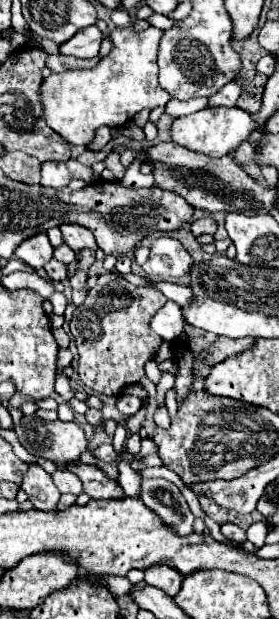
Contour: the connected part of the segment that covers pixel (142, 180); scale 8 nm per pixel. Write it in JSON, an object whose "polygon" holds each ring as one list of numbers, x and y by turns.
{"polygon":[[140,151,136,159,126,169,124,177,120,183,124,187,141,188,151,187,154,184,154,177,152,174,144,175,140,171,140,166,145,160,145,152]]}

